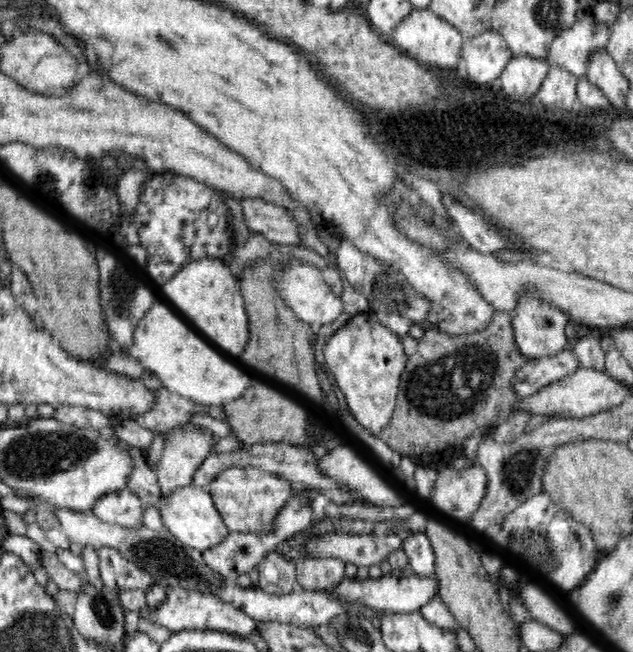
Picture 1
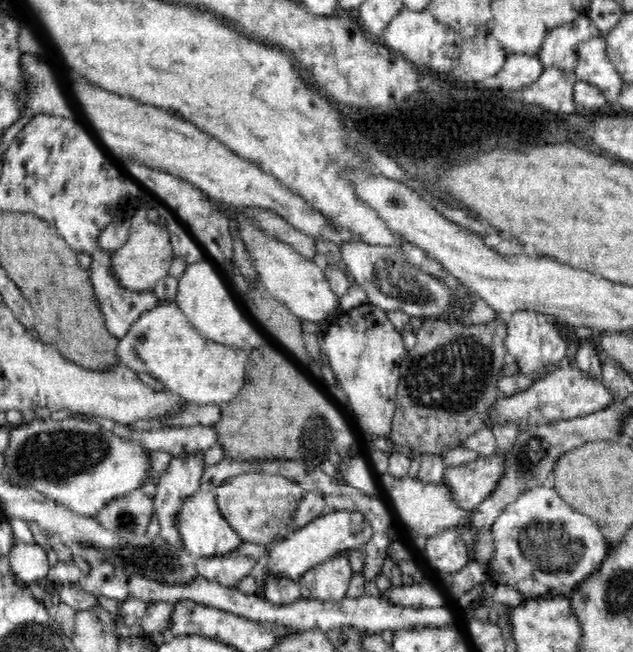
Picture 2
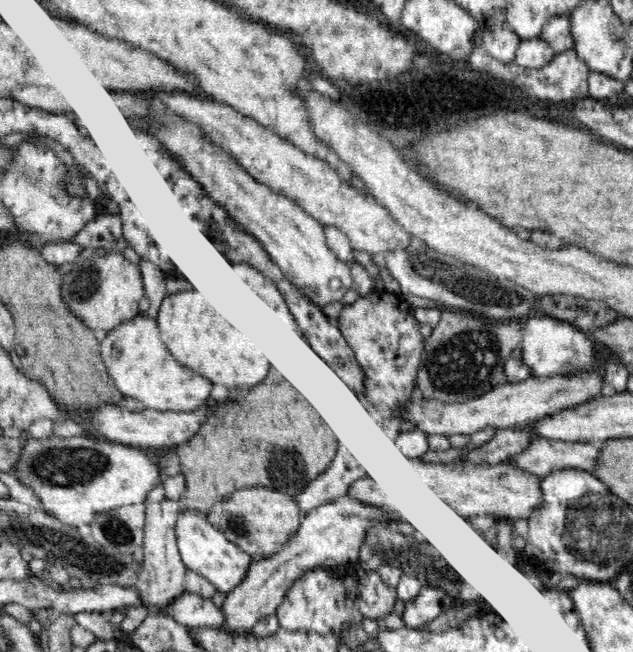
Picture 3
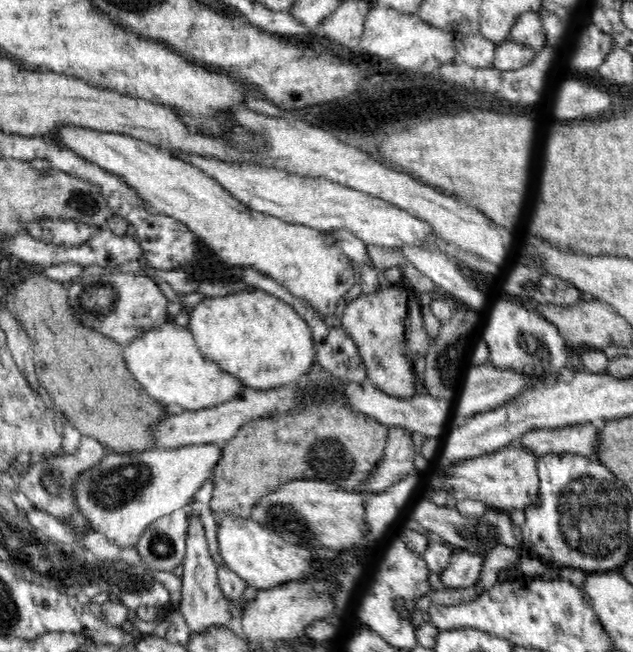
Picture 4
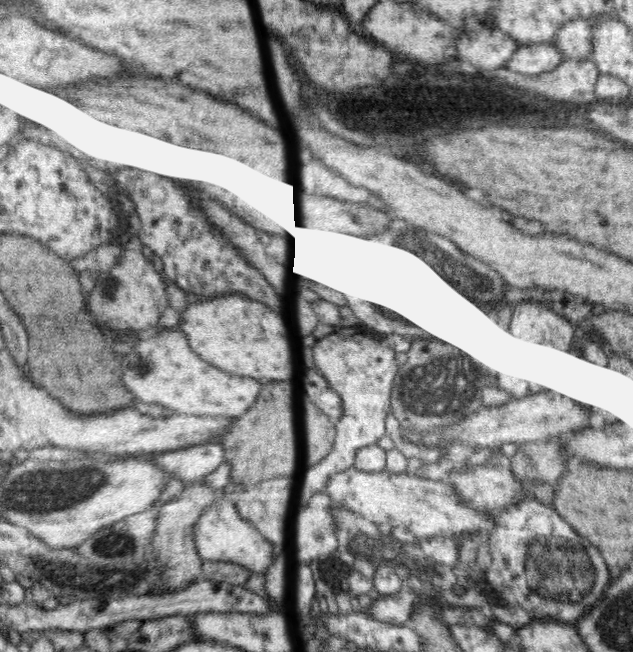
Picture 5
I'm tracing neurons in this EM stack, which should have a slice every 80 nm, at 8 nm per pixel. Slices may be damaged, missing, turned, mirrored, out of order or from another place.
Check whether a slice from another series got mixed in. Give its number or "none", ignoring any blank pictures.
none

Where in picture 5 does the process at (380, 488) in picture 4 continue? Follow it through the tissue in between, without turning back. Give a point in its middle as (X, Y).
(360, 365)

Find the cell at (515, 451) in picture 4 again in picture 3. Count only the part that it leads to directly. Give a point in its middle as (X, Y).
(502, 491)

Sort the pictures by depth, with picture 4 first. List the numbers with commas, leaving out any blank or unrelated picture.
4, 3, 5, 2, 1

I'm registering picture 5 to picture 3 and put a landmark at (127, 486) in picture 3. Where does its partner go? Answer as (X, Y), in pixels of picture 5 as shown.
(143, 495)

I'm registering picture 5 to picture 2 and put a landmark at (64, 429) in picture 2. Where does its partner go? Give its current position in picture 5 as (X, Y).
(44, 469)

